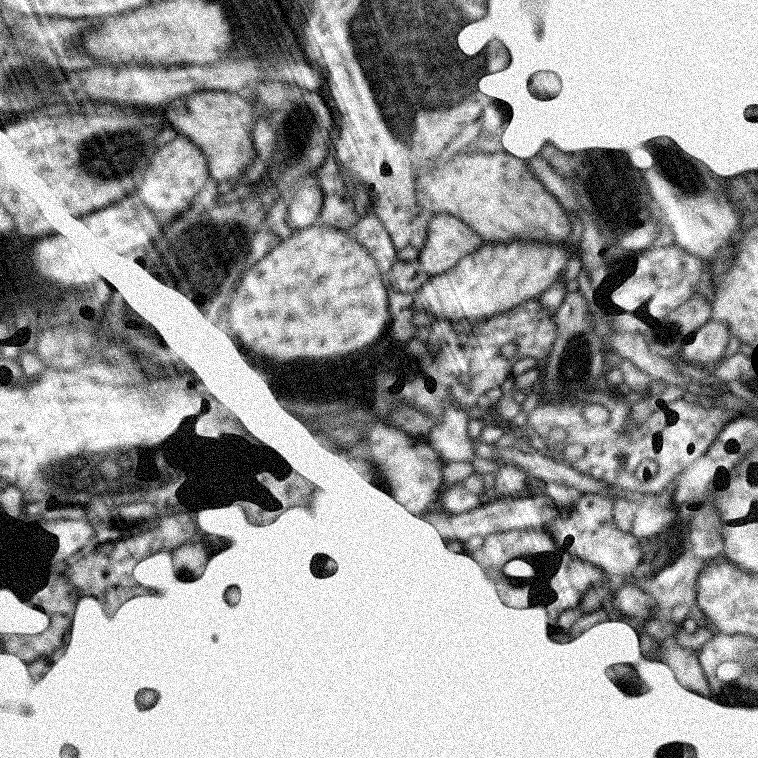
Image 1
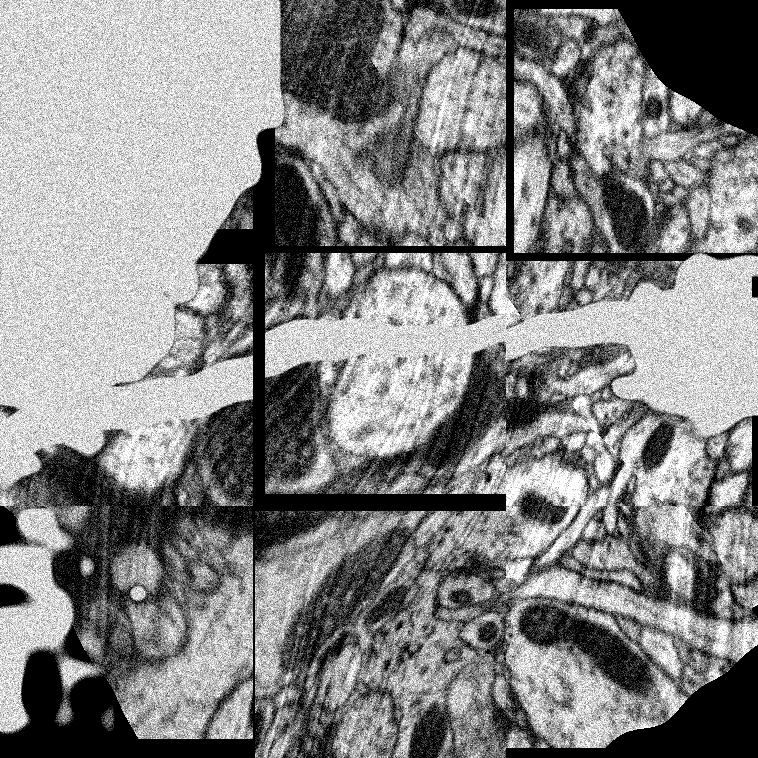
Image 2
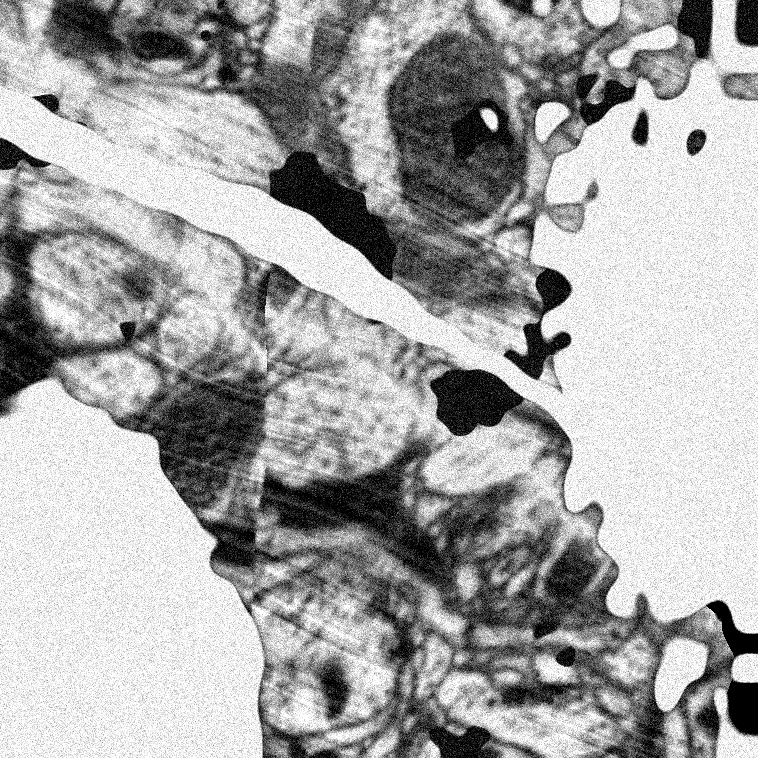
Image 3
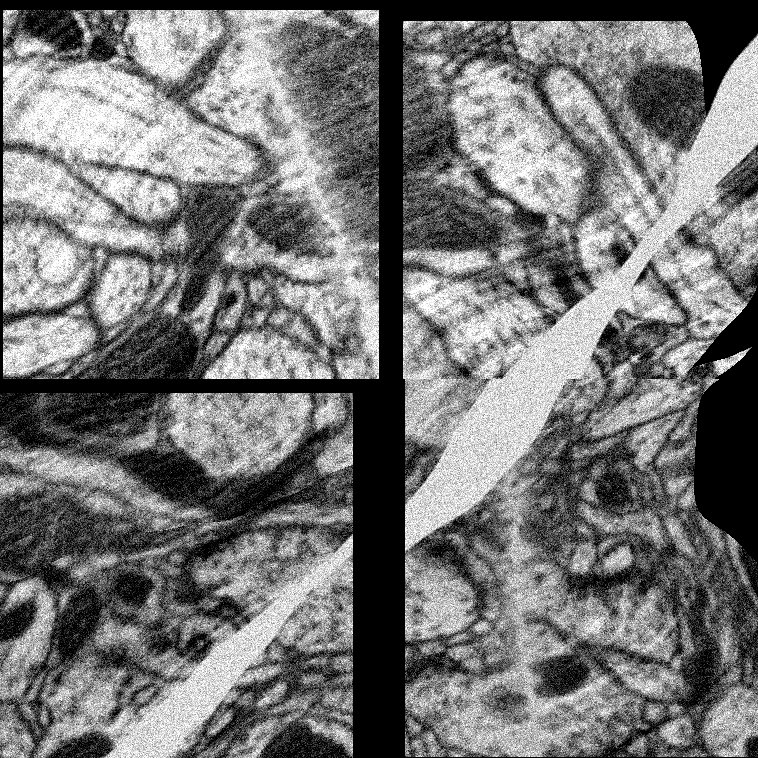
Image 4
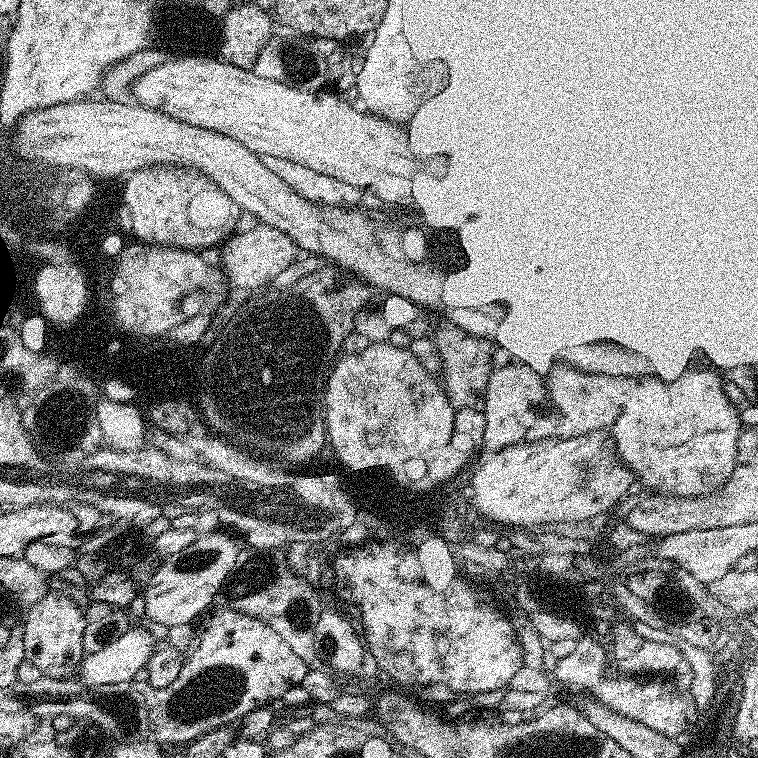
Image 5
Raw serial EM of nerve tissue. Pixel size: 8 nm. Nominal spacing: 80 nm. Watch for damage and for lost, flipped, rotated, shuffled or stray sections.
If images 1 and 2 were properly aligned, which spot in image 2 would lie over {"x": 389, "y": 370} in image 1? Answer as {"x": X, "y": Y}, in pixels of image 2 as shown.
{"x": 510, "y": 424}

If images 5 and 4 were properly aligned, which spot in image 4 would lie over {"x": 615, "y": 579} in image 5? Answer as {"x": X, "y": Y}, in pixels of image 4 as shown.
{"x": 565, "y": 495}

